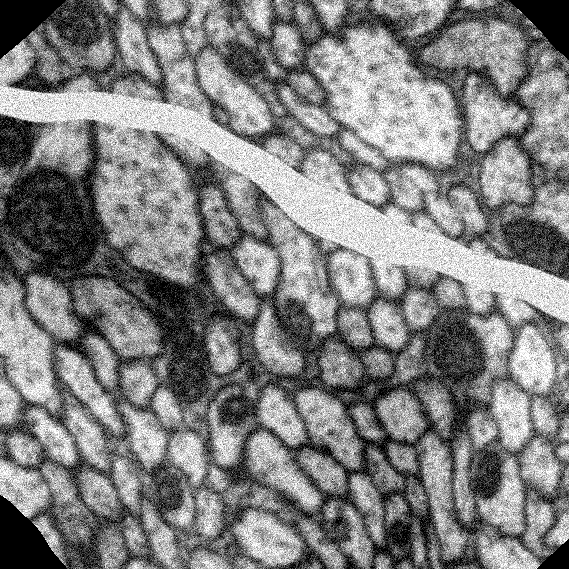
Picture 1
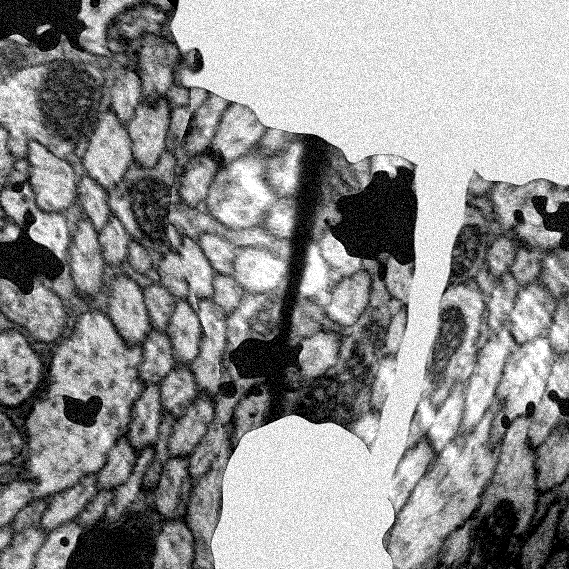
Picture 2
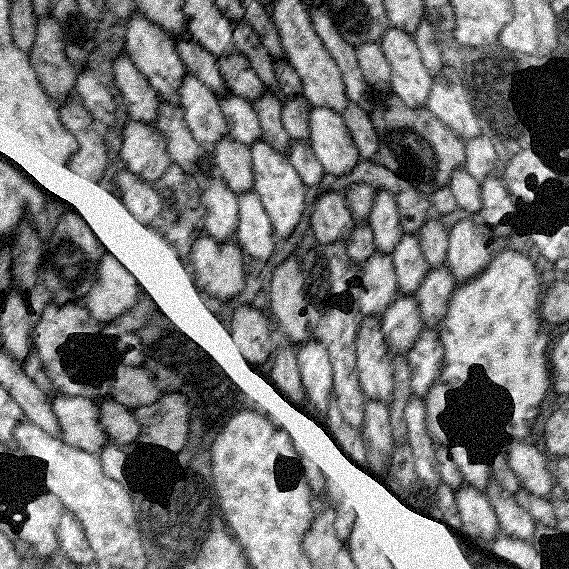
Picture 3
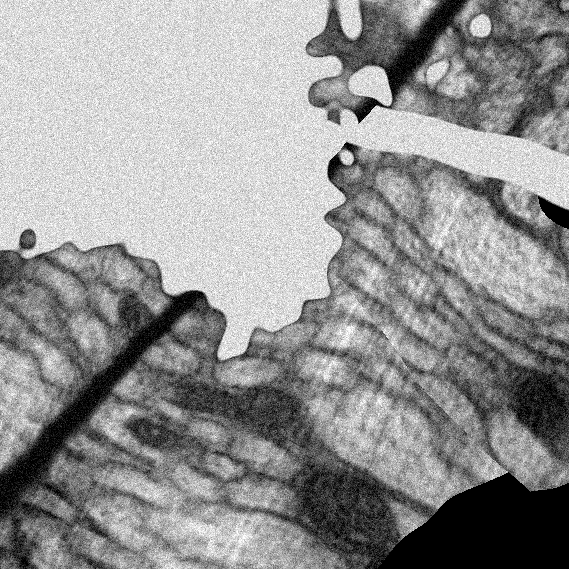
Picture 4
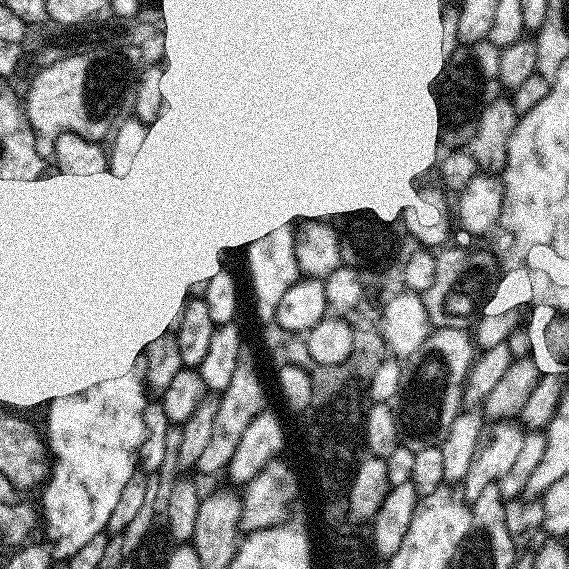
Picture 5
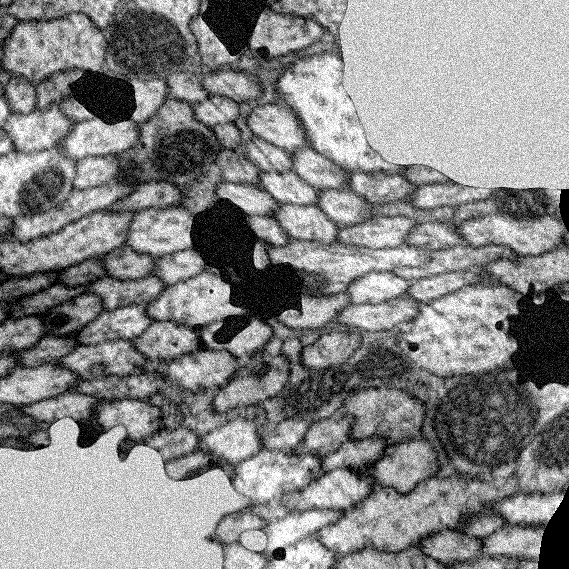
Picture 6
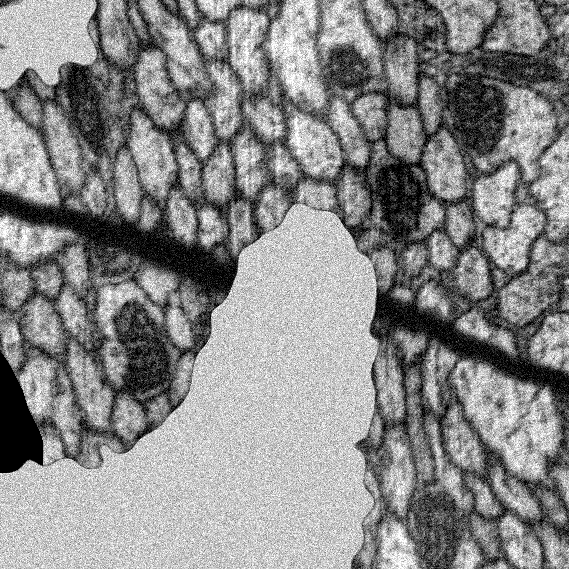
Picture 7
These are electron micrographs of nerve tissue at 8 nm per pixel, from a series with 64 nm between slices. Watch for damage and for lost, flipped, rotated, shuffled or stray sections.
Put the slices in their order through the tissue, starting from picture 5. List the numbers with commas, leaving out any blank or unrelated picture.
5, 7, 2, 4, 3, 6, 1

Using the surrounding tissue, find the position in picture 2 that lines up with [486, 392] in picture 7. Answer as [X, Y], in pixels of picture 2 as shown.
[92, 446]

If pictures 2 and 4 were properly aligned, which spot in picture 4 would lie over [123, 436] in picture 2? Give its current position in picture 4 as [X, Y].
[495, 307]

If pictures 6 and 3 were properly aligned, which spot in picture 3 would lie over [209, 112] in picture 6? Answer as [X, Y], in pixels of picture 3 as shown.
[457, 172]

